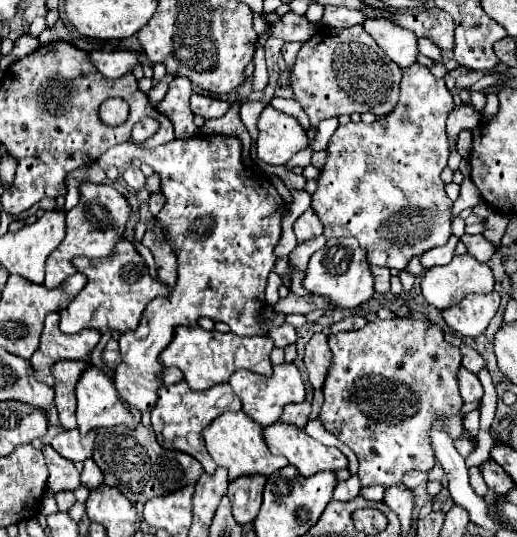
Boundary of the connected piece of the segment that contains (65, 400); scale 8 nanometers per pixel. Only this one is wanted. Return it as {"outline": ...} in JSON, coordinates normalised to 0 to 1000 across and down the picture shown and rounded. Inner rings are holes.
{"outline":[[[114,670],[99,685],[106,706],[104,752],[114,767],[114,786],[126,801],[137,801],[149,793],[145,786],[145,756],[149,756],[145,715],[164,685],[168,685],[164,674],[145,674],[145,670]]]}

